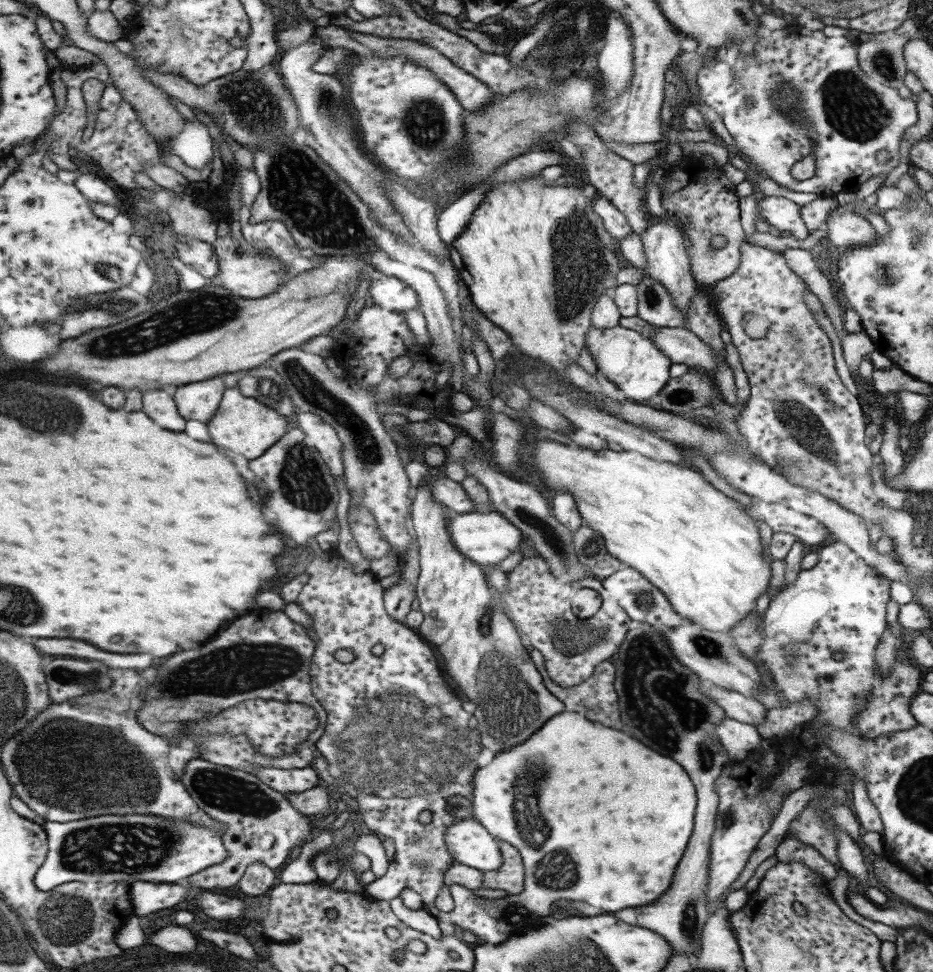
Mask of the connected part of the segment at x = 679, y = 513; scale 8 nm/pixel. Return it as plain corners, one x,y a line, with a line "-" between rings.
531,440
529,443
532,444
531,464
533,464
535,472
539,474
541,482
544,485
546,484
549,490
570,492
579,511
582,524
591,528
596,534
601,535
605,550
613,558
619,559
619,562
622,562
624,566
634,568
655,588
658,588
669,601
671,608
683,618
684,623
695,623
701,625
705,630
725,633
733,629
735,625
738,625
738,622
742,621
746,614
755,609
756,598
766,591
772,558
770,554
763,555
761,553
761,543
759,543
761,539
755,526
755,521
751,520
743,511
741,512
731,498
723,496
709,482
705,482
697,472
693,472
690,468
669,464
669,462
659,462
658,459
645,458
645,456
641,456
641,453
623,449
620,452
613,451
607,447
600,450
591,450
587,447
576,445
573,441
567,445
551,440

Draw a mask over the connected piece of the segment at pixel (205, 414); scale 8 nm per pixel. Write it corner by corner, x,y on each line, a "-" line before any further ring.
222,375
178,386
177,394
173,394
177,412
185,420
209,422
221,402
224,389

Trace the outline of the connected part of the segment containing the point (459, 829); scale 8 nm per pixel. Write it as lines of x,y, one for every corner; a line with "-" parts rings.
475,818
451,823
445,830
444,845
455,861
481,873
496,869
500,864
496,839

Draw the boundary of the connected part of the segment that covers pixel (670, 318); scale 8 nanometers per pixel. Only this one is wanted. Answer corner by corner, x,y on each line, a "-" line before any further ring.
643,276
636,284
636,315
653,327
681,327
685,318
672,303
664,286

